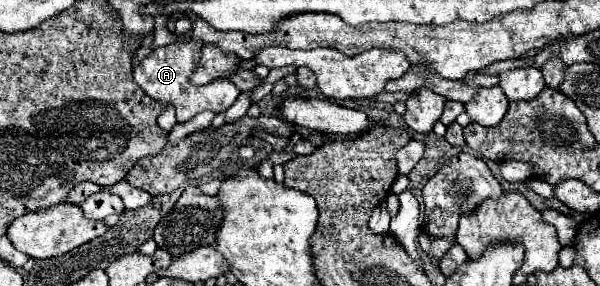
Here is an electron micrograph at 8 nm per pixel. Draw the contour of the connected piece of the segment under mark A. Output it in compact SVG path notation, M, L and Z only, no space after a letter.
M189 40L189 42L173 42L161 48L155 48L147 58L143 58L139 64L133 66L133 80L139 84L139 88L149 94L155 100L161 102L171 102L175 104L177 112L177 122L187 122L195 114L203 110L211 112L225 112L241 94L241 90L231 82L231 80L213 80L205 86L195 86L191 84L191 74L195 66L199 64L199 50L203 48L203 42L199 40Z

